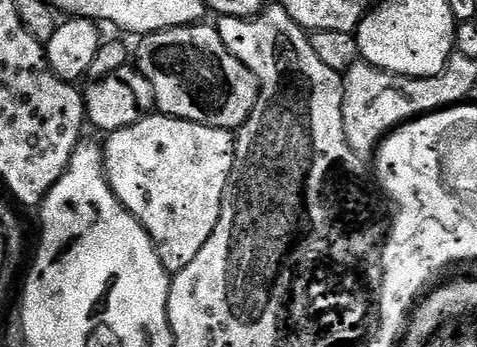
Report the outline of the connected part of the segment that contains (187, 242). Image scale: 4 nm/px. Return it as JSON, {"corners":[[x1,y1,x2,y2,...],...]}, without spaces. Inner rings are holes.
{"corners":[[150,114,123,130,108,133,103,140,105,157,105,177,113,192,135,219,153,239,153,245,161,256,165,271,176,274,183,266,191,266,195,254,203,250,207,238,215,230,223,209,227,204,229,175,233,169,233,159,237,141,228,128,212,128,199,122,180,120,174,116]]}

